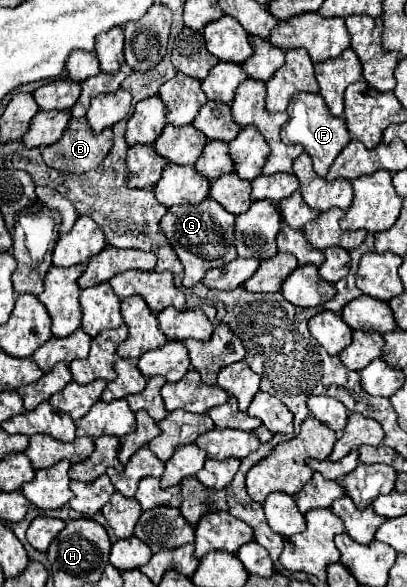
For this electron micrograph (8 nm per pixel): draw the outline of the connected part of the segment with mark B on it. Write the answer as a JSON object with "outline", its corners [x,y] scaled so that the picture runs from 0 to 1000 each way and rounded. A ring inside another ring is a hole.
{"outline":[[[209,199],[174,203],[155,233],[106,254],[106,274],[155,295],[214,295],[263,267],[278,250],[278,223],[233,227]]]}

